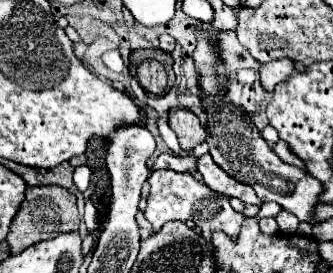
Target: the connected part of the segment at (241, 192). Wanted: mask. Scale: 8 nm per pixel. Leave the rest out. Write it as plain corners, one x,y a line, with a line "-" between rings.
202,155
198,159
198,171
202,173
202,181
212,191
218,191
218,193
222,193
226,197
238,197
244,203
260,205
260,199
256,197
254,189
250,185
244,185
244,183
236,181
234,177
230,177
222,167
218,167
214,163
214,159
210,155

